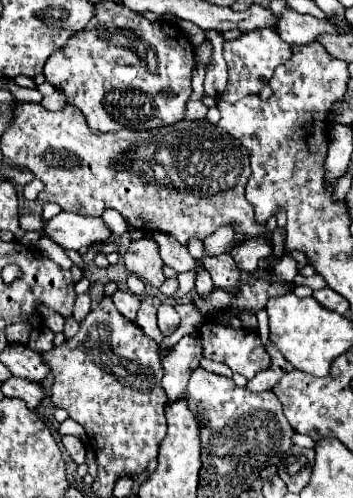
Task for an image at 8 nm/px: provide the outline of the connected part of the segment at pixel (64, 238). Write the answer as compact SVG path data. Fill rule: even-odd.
M66 211L52 219L44 219L40 233L64 249L80 249L98 241L102 243L110 237L110 231L100 217L84 217Z

